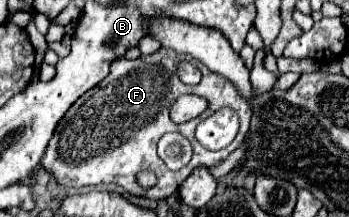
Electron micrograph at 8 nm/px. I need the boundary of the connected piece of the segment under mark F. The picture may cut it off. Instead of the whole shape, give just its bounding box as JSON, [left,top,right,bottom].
[40,47,252,201]

